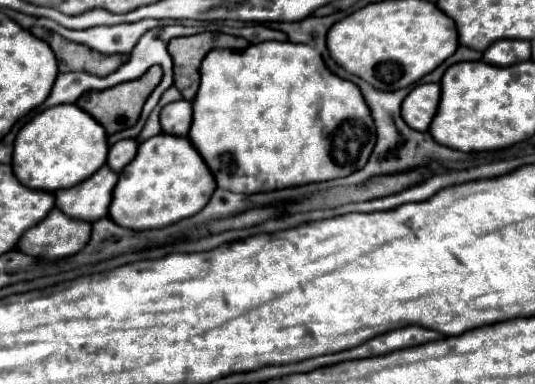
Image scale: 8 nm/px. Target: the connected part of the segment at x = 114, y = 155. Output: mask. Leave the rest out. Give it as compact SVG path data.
M120 140L120 142L116 142L114 146L110 146L106 166L112 166L112 170L120 172L136 156L136 150L138 150L136 140Z

